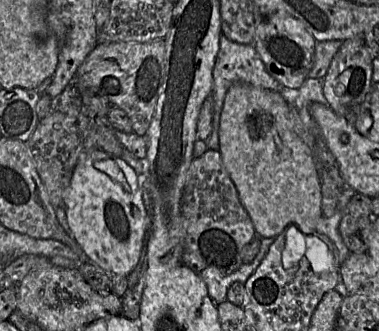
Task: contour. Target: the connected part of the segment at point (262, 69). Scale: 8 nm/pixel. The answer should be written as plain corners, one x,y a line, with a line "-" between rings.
221,33
220,47
213,70
213,88
211,92
213,99
213,120
211,134
205,141
207,150
219,151
219,127
224,100
230,87
238,82
274,92
285,87
269,74
262,59
252,44
245,45
232,42

